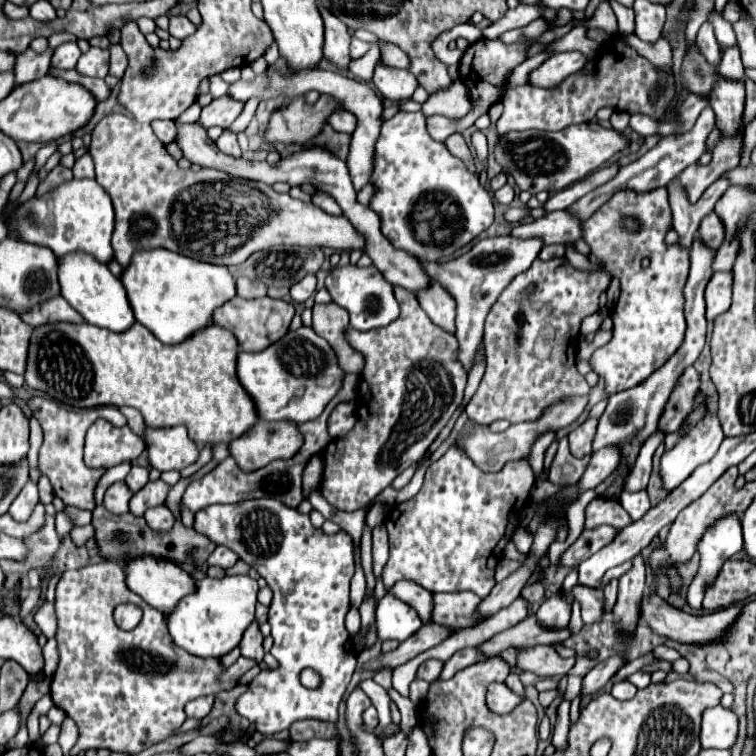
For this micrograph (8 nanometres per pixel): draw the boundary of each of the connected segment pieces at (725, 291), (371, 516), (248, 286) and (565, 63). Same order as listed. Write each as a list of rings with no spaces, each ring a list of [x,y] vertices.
[[[717,271],[707,283],[705,303],[707,303],[707,321],[715,321],[717,315],[725,313],[731,305],[731,271]]]
[[[377,501],[368,512],[366,517],[366,524],[371,529],[376,527],[378,524],[384,522],[385,508],[388,504],[384,501]]]
[[[237,277],[235,279],[235,287],[237,287],[237,295],[239,297],[263,297],[267,295],[267,287],[261,281],[251,281],[247,277]]]
[[[565,51],[551,55],[539,69],[535,69],[529,77],[529,85],[539,85],[545,89],[551,89],[553,85],[559,85],[565,77],[573,75],[575,71],[581,71],[587,63],[585,55],[577,51]]]

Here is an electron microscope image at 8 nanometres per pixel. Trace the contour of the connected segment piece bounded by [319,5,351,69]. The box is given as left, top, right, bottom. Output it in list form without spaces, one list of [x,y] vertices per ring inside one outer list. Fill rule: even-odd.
[[[319,5],[319,11],[325,23],[323,55],[337,67],[345,69],[349,65],[349,41],[351,41],[351,37],[347,35],[347,27],[343,25],[343,21],[331,15],[331,11],[327,11],[323,5]]]

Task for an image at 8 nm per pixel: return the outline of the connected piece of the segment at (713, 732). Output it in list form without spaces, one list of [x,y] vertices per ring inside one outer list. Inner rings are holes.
[[[711,707],[703,713],[701,747],[703,749],[731,749],[737,741],[737,715],[725,707]]]

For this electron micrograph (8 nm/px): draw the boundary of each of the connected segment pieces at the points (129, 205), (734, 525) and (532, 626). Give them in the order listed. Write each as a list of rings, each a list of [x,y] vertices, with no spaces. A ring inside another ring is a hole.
[[[111,113],[103,117],[93,133],[89,155],[95,161],[95,181],[107,189],[115,207],[115,231],[113,231],[113,255],[121,267],[127,267],[131,255],[139,249],[163,247],[185,257],[215,263],[215,265],[239,265],[251,253],[269,249],[273,245],[303,245],[303,247],[329,247],[335,251],[365,251],[365,237],[355,231],[347,217],[335,217],[303,203],[287,193],[273,191],[271,185],[259,181],[247,181],[231,177],[215,169],[181,169],[177,159],[169,155],[165,145],[155,137],[151,125],[137,123],[123,113]]]
[[[725,515],[709,527],[699,543],[701,563],[687,589],[687,603],[693,609],[701,609],[705,587],[713,583],[721,571],[721,565],[743,549],[741,521],[737,515]]]
[[[529,615],[523,623],[501,631],[499,635],[491,637],[489,641],[481,643],[479,649],[487,651],[487,655],[499,655],[503,649],[509,647],[529,647],[529,645],[551,645],[569,639],[573,633],[569,627],[543,627],[535,615]]]

